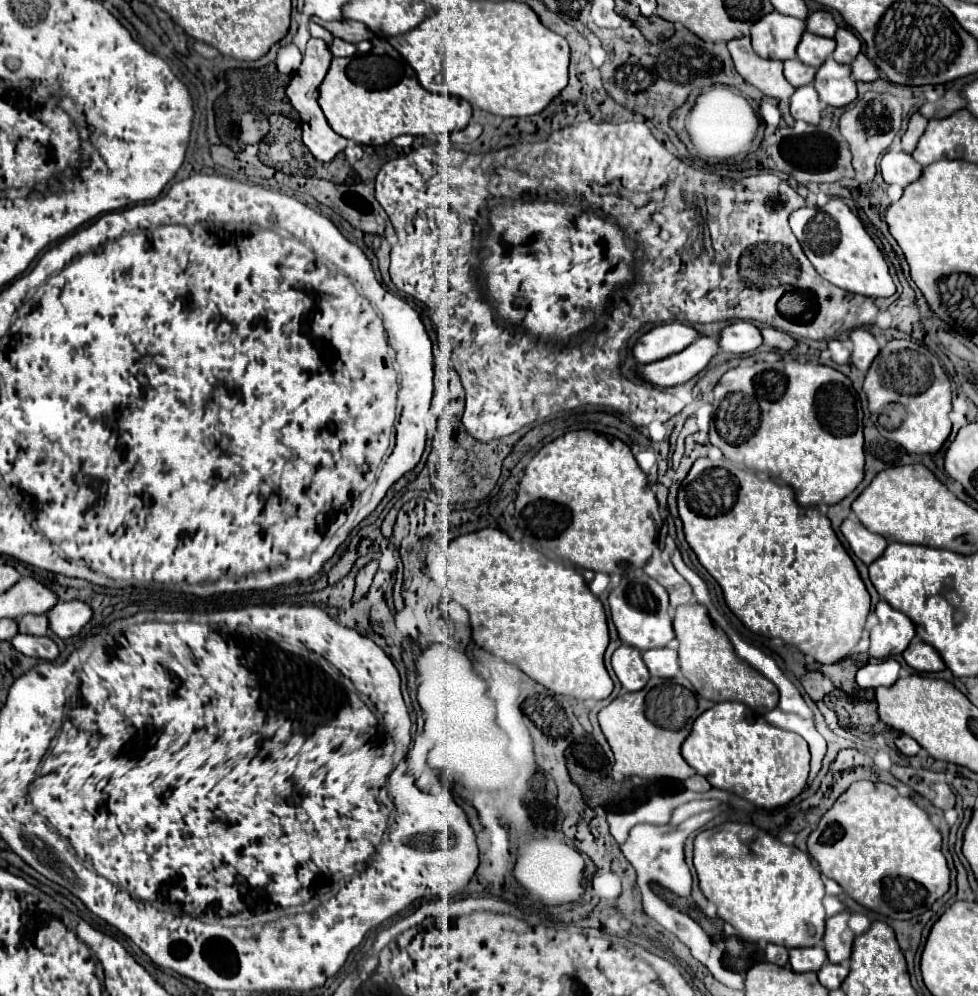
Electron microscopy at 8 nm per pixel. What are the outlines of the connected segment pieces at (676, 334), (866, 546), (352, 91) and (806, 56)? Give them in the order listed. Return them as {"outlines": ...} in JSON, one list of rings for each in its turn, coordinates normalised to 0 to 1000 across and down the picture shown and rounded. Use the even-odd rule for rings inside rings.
{"outlines":[[[[678,324],[657,334],[645,350],[645,356],[651,364],[668,364],[680,360],[688,354],[698,352],[713,340],[713,332],[707,326],[698,324]]],[[[866,521],[860,527],[860,533],[870,549],[870,553],[884,565],[891,567],[897,559],[901,559],[901,555],[907,551],[907,543],[905,539],[891,535],[884,527],[880,527],[878,523]]],[[[383,39],[383,47],[375,55],[363,55],[355,59],[343,59],[338,61],[336,73],[328,83],[326,89],[326,105],[334,117],[334,123],[338,130],[359,142],[365,142],[369,146],[394,146],[406,136],[437,136],[437,134],[463,134],[471,132],[482,121],[482,105],[469,97],[463,95],[445,95],[435,91],[424,71],[418,67],[418,63],[404,51],[396,41]]],[[[827,31],[821,33],[819,43],[815,45],[815,57],[827,67],[839,67],[842,61],[854,51],[854,39],[837,37]]]]}

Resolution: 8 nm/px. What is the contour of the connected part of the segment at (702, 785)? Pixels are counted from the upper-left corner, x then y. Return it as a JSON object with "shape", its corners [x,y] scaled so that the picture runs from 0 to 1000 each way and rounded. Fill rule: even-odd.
{"shape":[[[717,778],[704,780],[704,782],[700,784],[700,790],[702,790],[702,792],[709,792],[709,794],[725,794],[725,792],[727,792],[725,784],[723,784],[721,780],[717,780]]]}

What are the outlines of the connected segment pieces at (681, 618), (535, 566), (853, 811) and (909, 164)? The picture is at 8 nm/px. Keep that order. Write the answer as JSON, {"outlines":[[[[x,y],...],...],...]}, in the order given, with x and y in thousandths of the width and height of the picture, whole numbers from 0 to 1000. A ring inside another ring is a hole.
{"outlines":[[[[704,605],[704,607],[692,609],[688,617],[688,638],[690,638],[688,642],[692,640],[691,643],[694,644],[696,676],[704,682],[704,686],[711,690],[711,694],[719,702],[725,702],[731,706],[756,704],[756,706],[762,706],[774,718],[782,718],[784,714],[794,710],[797,694],[792,694],[792,688],[752,658],[747,644],[737,634],[737,630],[731,630],[721,607]]],[[[492,531],[492,533],[486,533],[486,535],[480,535],[480,537],[471,537],[467,541],[463,541],[457,549],[457,559],[459,559],[459,581],[457,581],[457,597],[469,605],[473,611],[478,611],[480,619],[482,619],[482,640],[484,644],[496,652],[498,656],[504,656],[512,662],[516,662],[518,666],[525,666],[529,668],[537,678],[541,678],[545,684],[553,686],[555,690],[559,690],[561,694],[565,696],[572,696],[572,698],[586,698],[588,702],[621,702],[625,696],[627,696],[627,684],[617,668],[617,656],[623,648],[623,632],[621,632],[621,617],[619,617],[619,611],[617,611],[617,605],[602,593],[596,577],[588,571],[588,569],[578,569],[576,565],[570,565],[570,563],[563,563],[559,561],[553,553],[545,551],[539,543],[527,543],[522,541],[520,537],[516,537],[514,533],[510,531]]],[[[874,784],[839,820],[835,834],[825,840],[825,854],[835,862],[842,879],[854,883],[864,897],[878,909],[909,923],[934,923],[962,903],[970,893],[970,870],[962,856],[962,836],[954,830],[948,816],[929,800],[917,798],[917,792],[905,786]]],[[[909,150],[901,160],[901,176],[909,186],[915,184],[915,186],[927,188],[929,184],[938,182],[942,174],[944,174],[944,168],[929,154]]]]}

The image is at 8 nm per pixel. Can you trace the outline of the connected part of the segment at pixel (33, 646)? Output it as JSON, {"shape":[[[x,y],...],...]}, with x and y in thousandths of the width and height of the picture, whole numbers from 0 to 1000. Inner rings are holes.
{"shape":[[[15,638],[11,648],[28,658],[28,660],[40,660],[46,664],[54,664],[60,660],[58,648],[50,640],[34,640],[34,638]]]}

